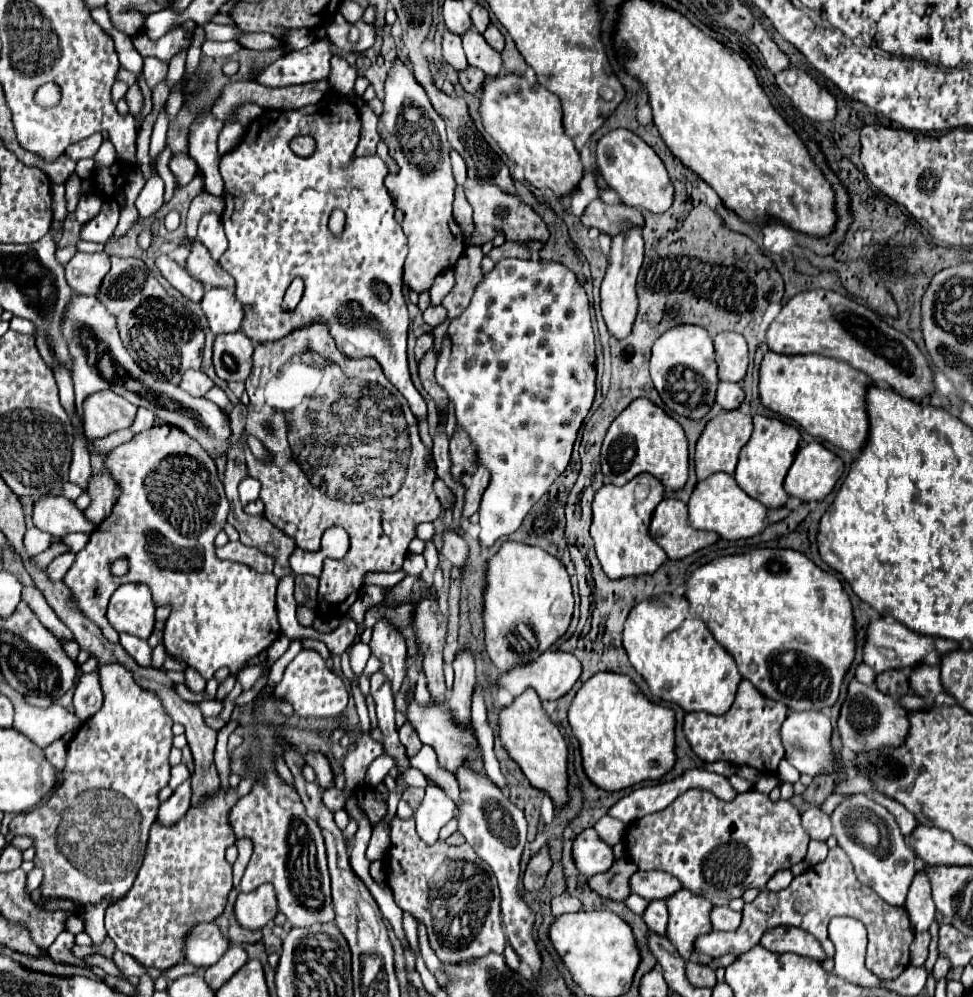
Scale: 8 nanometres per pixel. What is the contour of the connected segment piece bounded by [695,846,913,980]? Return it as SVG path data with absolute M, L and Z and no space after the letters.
M839 846L831 848L829 850L829 856L821 864L817 864L815 868L807 868L807 872L803 872L801 876L795 876L793 882L785 890L779 890L779 892L761 890L759 896L751 904L745 904L745 908L743 908L743 922L741 922L741 926L737 930L733 930L733 932L715 932L713 930L709 934L699 936L697 942L695 942L695 954L709 954L713 958L719 958L723 954L735 954L735 956L739 956L739 954L745 954L745 950L751 950L753 946L757 946L759 940L761 940L761 936L767 930L777 928L777 926L797 926L797 928L813 934L821 942L825 954L829 958L833 958L835 946L831 944L831 940L827 936L827 922L833 916L851 916L851 918L857 918L857 920L861 920L865 924L867 936L869 936L865 966L877 978L881 978L881 980L895 980L907 968L907 964L909 964L909 946L913 942L913 928L911 928L911 922L909 922L907 912L901 910L901 908L889 906L877 892L873 892L873 890L869 890L869 886L861 884L857 880L855 872L853 872L853 866L851 866L847 854Z

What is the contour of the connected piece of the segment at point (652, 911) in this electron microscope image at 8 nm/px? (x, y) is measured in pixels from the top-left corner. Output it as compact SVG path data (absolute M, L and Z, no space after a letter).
M653 900L653 902L647 906L643 918L645 918L645 922L647 922L647 926L649 926L649 930L651 930L653 934L665 936L665 926L667 926L667 918L669 918L665 900Z

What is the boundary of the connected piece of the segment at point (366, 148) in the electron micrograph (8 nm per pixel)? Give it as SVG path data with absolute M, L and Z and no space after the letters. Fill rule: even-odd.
M369 106L361 108L361 135L360 141L355 150L355 156L374 155L376 153L377 144L380 140L378 132L379 116Z

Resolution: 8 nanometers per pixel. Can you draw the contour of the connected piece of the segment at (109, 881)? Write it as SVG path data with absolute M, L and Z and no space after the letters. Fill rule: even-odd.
M111 662L111 664L103 664L99 666L99 684L101 684L101 690L103 690L103 696L105 696L105 702L101 706L101 710L85 720L77 734L73 736L73 740L69 742L67 746L67 766L63 770L63 784L57 786L51 794L51 798L47 800L47 804L41 804L37 806L35 810L29 810L25 814L19 814L13 818L11 822L11 832L15 836L21 836L21 834L29 834L35 838L35 850L37 850L37 856L35 856L35 866L39 866L43 872L45 872L45 878L43 878L43 884L41 884L41 890L45 896L57 896L57 898L67 898L67 900L75 900L77 904L85 906L85 904L95 904L95 902L101 902L105 898L119 898L123 894L129 892L129 888L133 886L133 880L137 876L137 870L141 868L141 862L143 862L143 856L145 856L145 846L147 846L147 838L149 838L149 828L151 824L157 820L157 810L159 810L159 792L161 788L167 786L169 782L169 752L171 752L171 726L173 726L173 720L169 718L167 710L163 708L161 704L161 698L157 698L157 694L149 692L149 690L143 690L135 680L133 680L133 674L131 670L127 670L125 666L117 664L117 662Z

